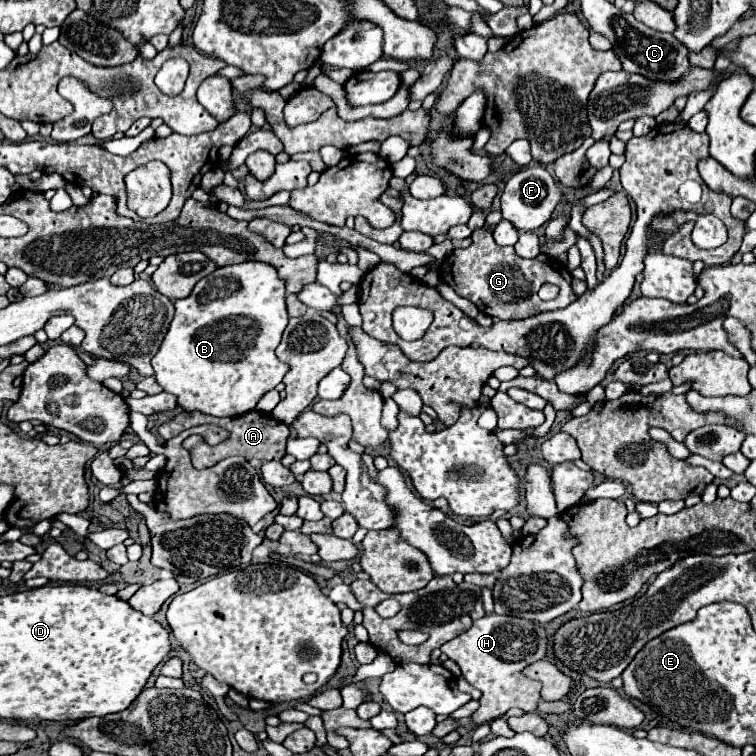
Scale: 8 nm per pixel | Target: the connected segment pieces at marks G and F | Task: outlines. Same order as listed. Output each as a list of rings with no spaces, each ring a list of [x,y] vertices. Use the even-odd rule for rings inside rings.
[[[482,227],[482,229],[476,229],[472,233],[472,245],[468,249],[454,249],[446,261],[442,261],[440,265],[440,275],[442,279],[464,299],[470,299],[482,313],[490,315],[490,317],[498,317],[498,319],[526,319],[530,315],[536,315],[536,313],[542,313],[542,311],[552,311],[552,309],[562,309],[566,305],[570,305],[572,301],[578,299],[578,295],[572,291],[570,287],[570,273],[568,269],[564,267],[564,263],[560,263],[558,259],[552,259],[548,255],[538,255],[534,259],[520,259],[512,247],[500,247],[494,243],[492,239],[492,231]],[[542,283],[554,283],[560,287],[560,293],[556,299],[552,301],[540,301],[538,297],[538,289]]]
[[[526,167],[520,169],[504,187],[504,193],[500,197],[502,201],[502,217],[506,221],[510,221],[520,233],[524,231],[534,231],[540,225],[544,225],[546,221],[550,221],[552,211],[556,207],[556,203],[560,201],[562,191],[556,187],[552,175],[544,169],[544,167]]]

